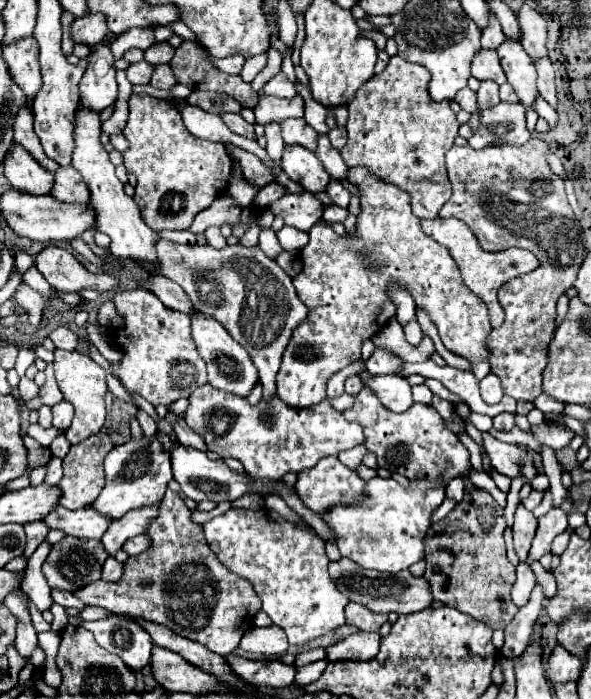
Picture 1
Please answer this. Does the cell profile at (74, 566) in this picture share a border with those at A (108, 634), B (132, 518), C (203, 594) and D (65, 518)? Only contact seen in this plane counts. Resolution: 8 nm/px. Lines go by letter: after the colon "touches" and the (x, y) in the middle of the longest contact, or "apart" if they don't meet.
A: apart
B: touches (104, 547)
C: touches (87, 585)
D: touches (83, 538)

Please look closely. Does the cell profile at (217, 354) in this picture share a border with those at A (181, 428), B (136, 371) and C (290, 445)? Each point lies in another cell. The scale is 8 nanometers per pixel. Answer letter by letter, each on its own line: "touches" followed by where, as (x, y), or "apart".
A: apart
B: touches (197, 348)
C: touches (224, 391)

